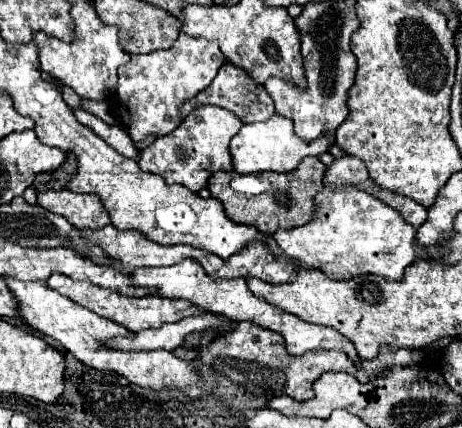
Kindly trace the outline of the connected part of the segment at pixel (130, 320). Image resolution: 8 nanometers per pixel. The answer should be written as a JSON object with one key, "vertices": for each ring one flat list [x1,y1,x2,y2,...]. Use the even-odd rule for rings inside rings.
{"vertices":[[54,272,48,282,50,288,54,288,56,292,60,292,62,296,74,300,80,306,86,306,88,310,92,310,94,314,106,318,106,320,116,320,116,324,122,324,124,328,128,328,130,332,140,332,140,330,148,330,148,328,160,328,166,322,178,322,186,316,194,316,194,314,202,314,204,310,196,308,194,304,186,302,186,300,170,300,170,298,160,298,160,296,142,296,142,298,130,298,112,290,102,290,90,282,76,282,68,276,62,276,60,272]]}

